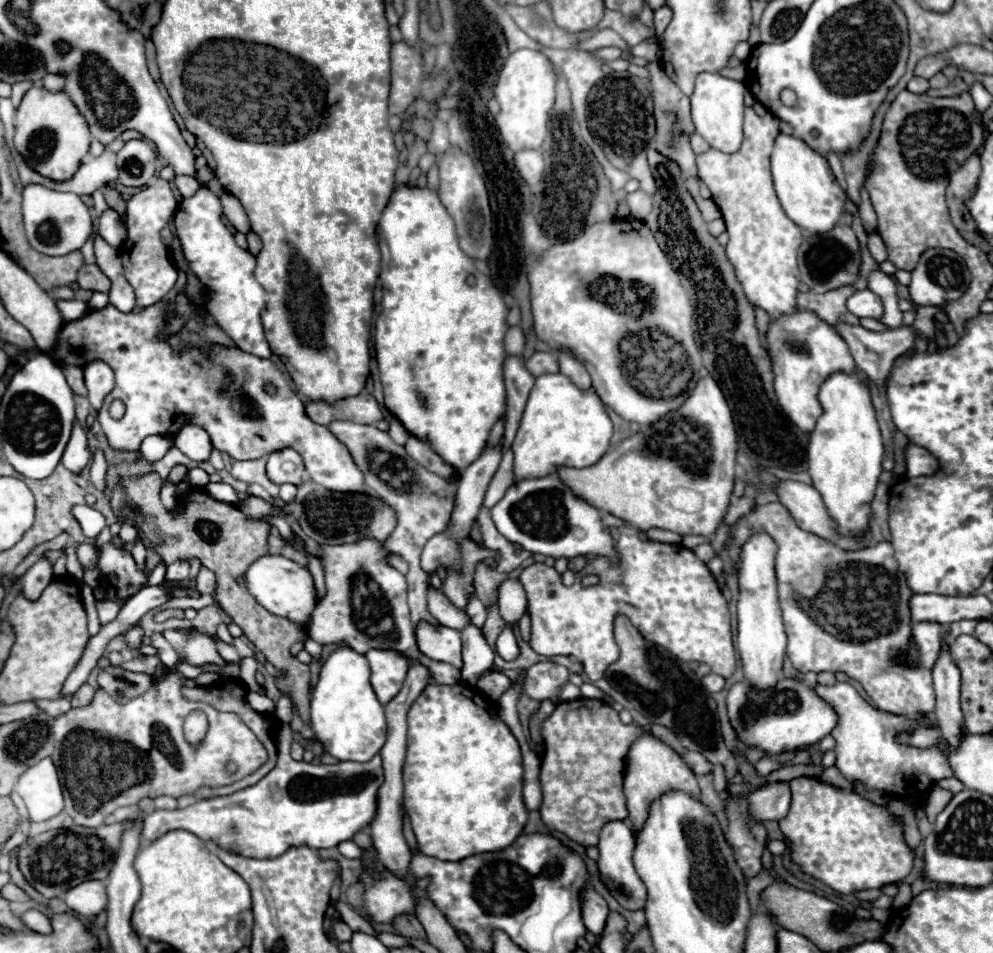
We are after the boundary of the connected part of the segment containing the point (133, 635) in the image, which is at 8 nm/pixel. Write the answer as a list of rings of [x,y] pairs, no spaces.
[[[139,624],[129,626],[121,636],[125,638],[125,644],[127,644],[129,652],[133,652],[137,658],[145,658],[145,654],[141,652],[141,644],[143,644],[143,628],[141,628]]]

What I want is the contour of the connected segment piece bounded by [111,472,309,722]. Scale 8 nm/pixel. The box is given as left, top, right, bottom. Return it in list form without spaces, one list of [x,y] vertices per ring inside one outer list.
[[[155,472],[123,482],[115,488],[111,504],[123,520],[139,520],[143,538],[149,538],[159,556],[171,564],[179,558],[199,558],[203,566],[211,568],[217,574],[217,592],[215,600],[225,608],[225,612],[237,622],[243,634],[255,644],[255,648],[279,670],[283,676],[277,678],[277,688],[295,702],[301,718],[309,722],[309,666],[301,664],[295,656],[289,654],[291,644],[301,640],[303,626],[291,624],[291,620],[283,620],[279,616],[271,616],[249,592],[243,588],[239,576],[243,576],[243,568],[267,554],[267,536],[269,524],[263,520],[249,520],[239,508],[233,504],[217,502],[203,488],[197,488],[187,494],[181,508],[175,512],[167,512],[159,500],[161,480]]]

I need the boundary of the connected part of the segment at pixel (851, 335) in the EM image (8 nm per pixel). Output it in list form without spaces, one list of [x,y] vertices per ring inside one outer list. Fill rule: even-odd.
[[[837,320],[833,324],[833,328],[837,330],[837,334],[849,344],[849,350],[851,350],[851,356],[855,360],[855,366],[857,370],[865,372],[869,378],[871,378],[871,398],[873,398],[873,406],[877,410],[877,420],[879,420],[879,426],[881,426],[881,434],[883,434],[883,444],[885,444],[885,460],[883,460],[883,468],[885,470],[893,470],[893,432],[895,432],[895,424],[891,420],[891,414],[889,414],[889,404],[887,404],[887,398],[885,398],[885,388],[883,388],[883,382],[893,366],[893,362],[905,354],[907,350],[913,348],[913,344],[917,342],[919,334],[913,326],[901,326],[901,328],[895,328],[895,330],[885,330],[885,332],[871,332],[871,330],[865,330],[863,326],[851,326],[851,324],[845,324],[841,320]]]

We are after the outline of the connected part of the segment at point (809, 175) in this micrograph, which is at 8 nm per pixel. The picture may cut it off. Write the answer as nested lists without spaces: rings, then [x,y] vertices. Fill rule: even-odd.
[[[779,134],[771,154],[771,172],[777,198],[789,220],[793,220],[805,234],[825,234],[835,228],[837,220],[845,212],[843,204],[847,194],[837,184],[827,160],[821,154],[807,148],[807,144],[799,138]]]

